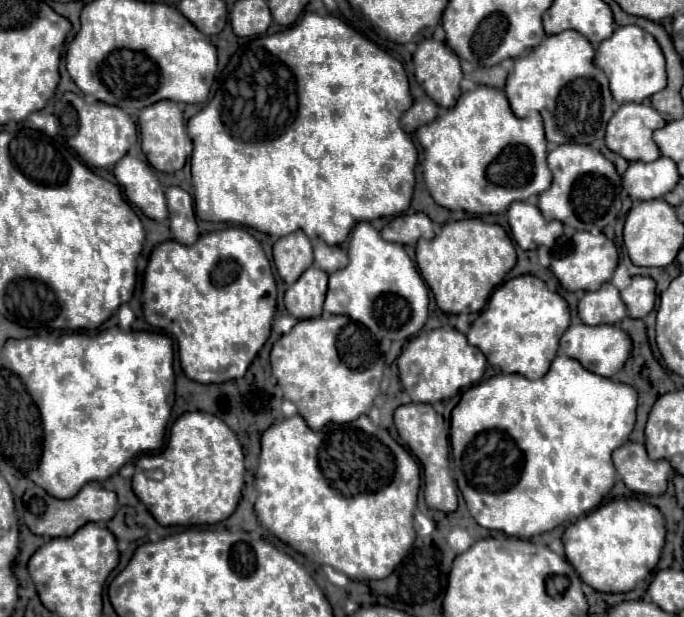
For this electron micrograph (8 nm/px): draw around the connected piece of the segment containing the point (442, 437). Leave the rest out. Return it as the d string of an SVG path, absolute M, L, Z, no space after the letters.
M408 403L408 405L400 405L394 411L394 425L404 445L412 451L412 455L418 457L418 461L424 467L426 505L438 511L456 511L458 493L450 475L450 445L448 445L448 433L446 433L442 415L438 415L434 407L428 403Z

